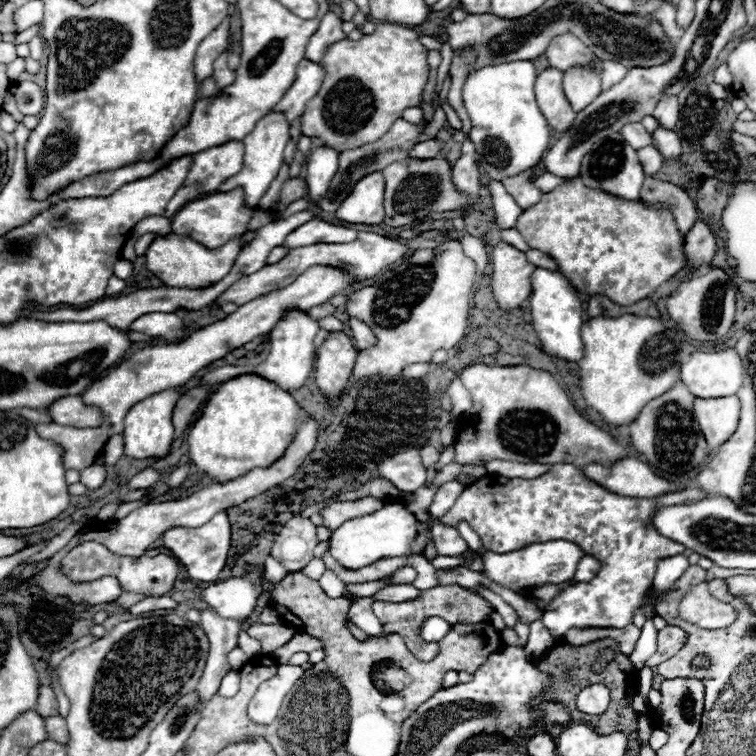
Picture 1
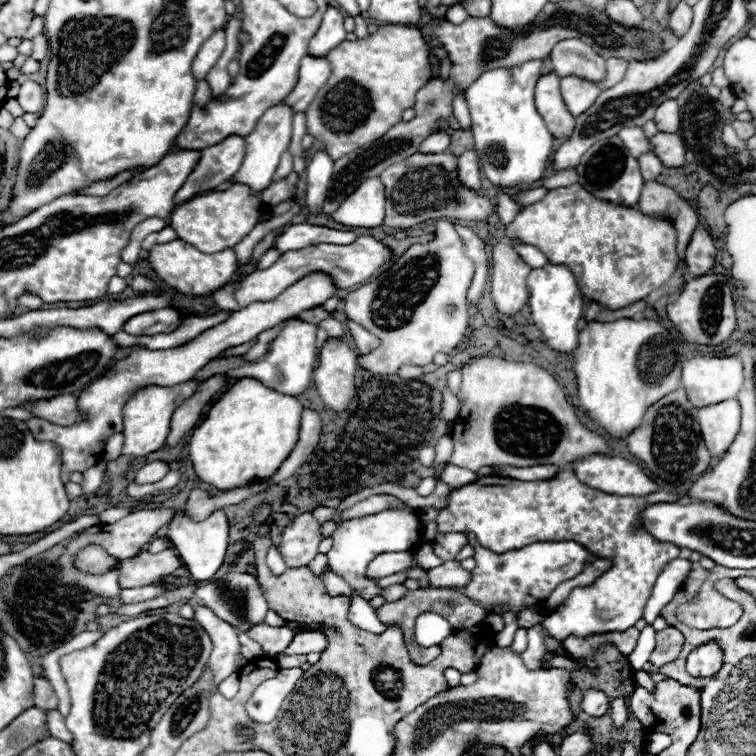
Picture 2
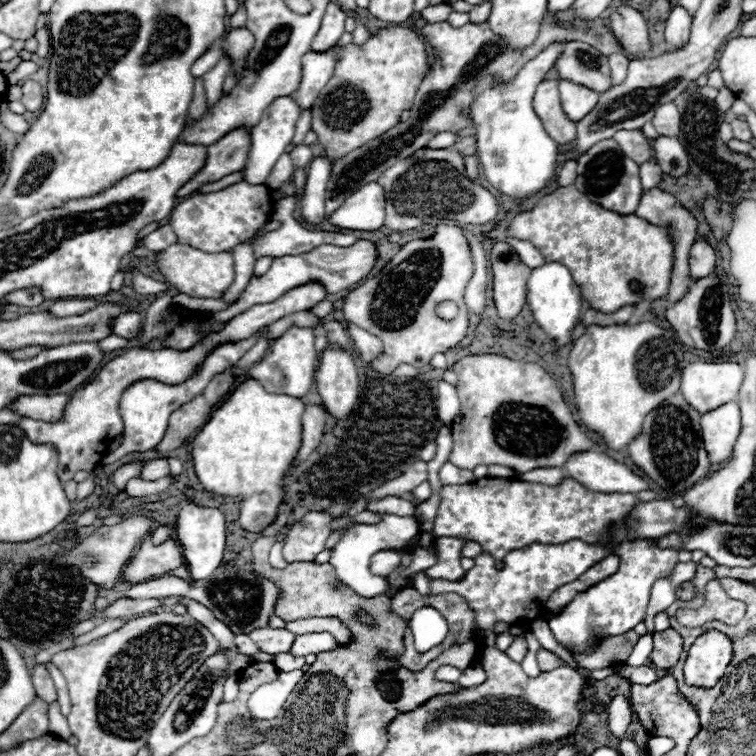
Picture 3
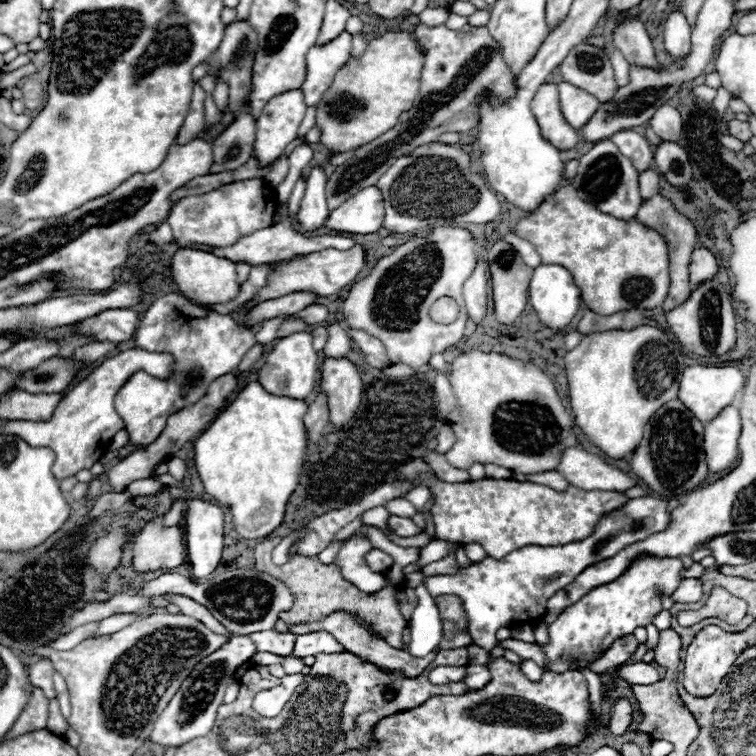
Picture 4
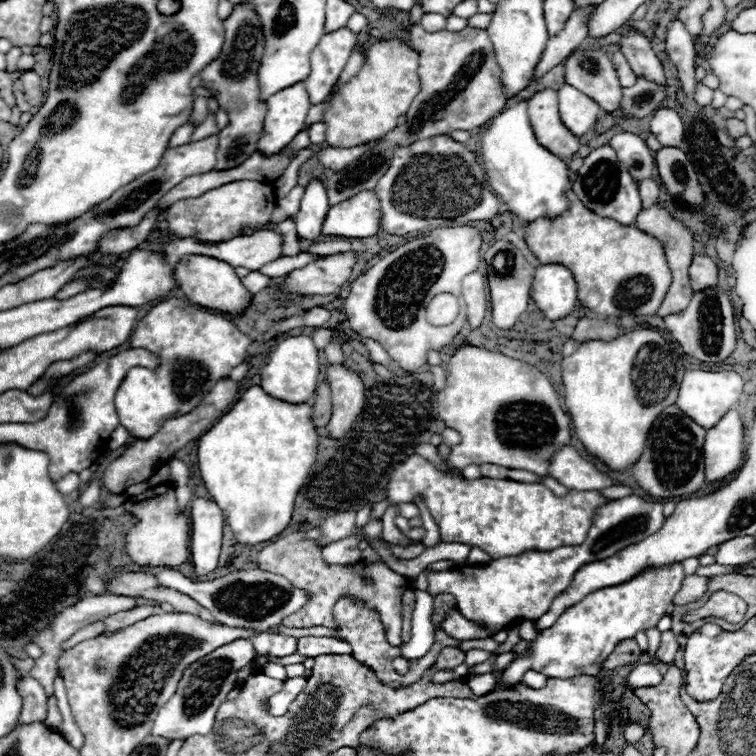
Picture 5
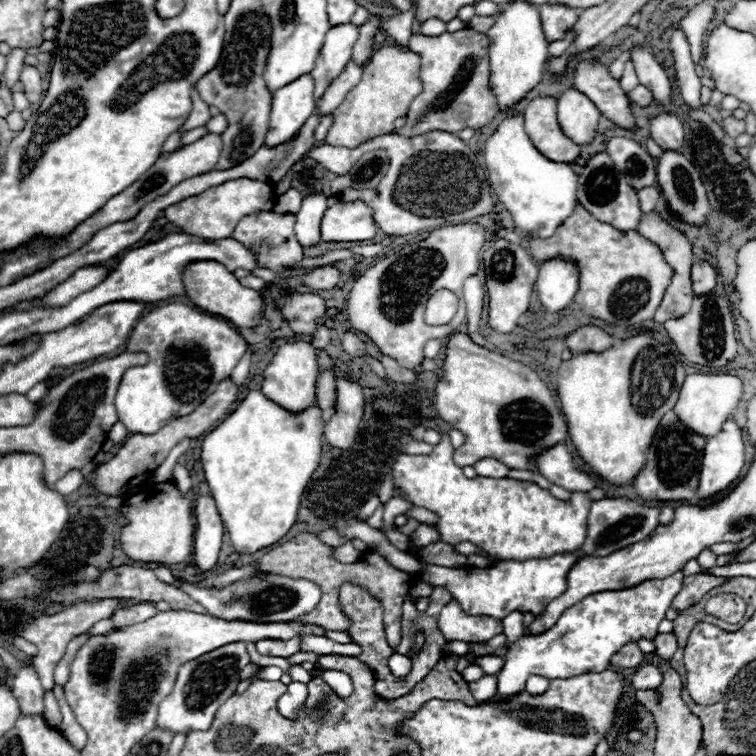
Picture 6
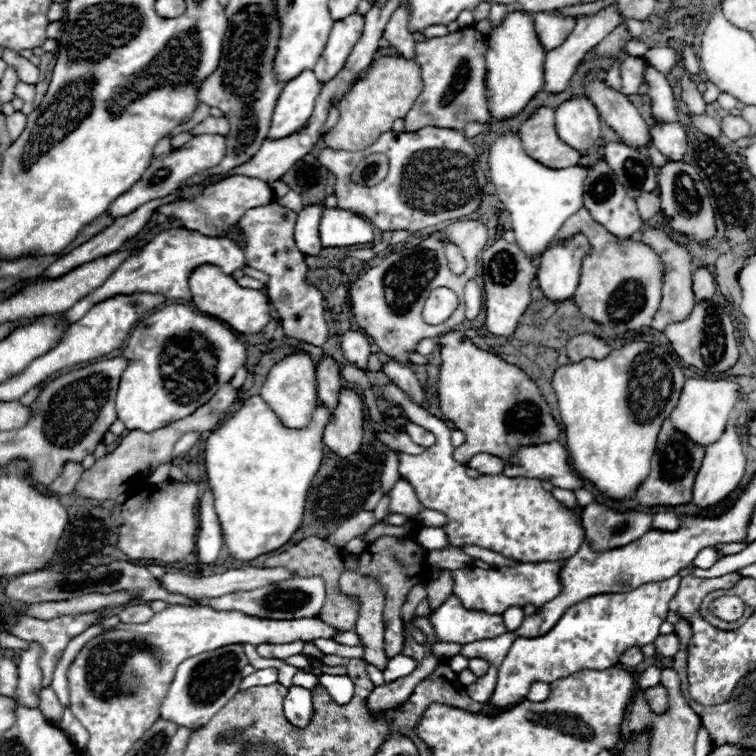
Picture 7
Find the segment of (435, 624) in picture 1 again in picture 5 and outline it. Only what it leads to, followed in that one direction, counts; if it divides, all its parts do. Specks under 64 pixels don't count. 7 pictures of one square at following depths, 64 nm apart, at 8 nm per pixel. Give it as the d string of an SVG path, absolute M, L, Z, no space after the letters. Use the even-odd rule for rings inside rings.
M415 590L415 608L412 613L412 638L408 644L402 646L402 656L408 660L422 658L434 644L434 624L430 622L432 616L432 596L425 591Z

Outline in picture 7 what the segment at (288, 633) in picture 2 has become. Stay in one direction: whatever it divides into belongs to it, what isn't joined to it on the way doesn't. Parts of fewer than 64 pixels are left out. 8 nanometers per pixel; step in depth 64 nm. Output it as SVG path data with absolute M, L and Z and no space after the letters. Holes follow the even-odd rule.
M300 640L290 642L290 644L260 644L258 646L258 654L264 656L264 658L280 658L280 660L286 660L288 656L300 654L302 648L304 648L304 642L300 642Z

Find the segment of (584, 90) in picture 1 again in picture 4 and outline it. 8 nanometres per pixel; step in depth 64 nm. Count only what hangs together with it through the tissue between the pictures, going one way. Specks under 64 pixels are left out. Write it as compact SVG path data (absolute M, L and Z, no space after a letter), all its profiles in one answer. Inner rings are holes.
M566 82L558 84L558 96L560 96L562 116L574 130L582 130L600 106L600 102L594 100L594 96Z

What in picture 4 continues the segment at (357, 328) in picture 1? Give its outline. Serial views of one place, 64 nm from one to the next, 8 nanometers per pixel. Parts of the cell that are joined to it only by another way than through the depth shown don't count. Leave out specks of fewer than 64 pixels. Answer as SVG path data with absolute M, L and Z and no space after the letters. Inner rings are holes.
M350 330L350 338L352 338L354 346L360 352L364 352L366 364L370 364L374 368L384 368L384 366L390 364L388 362L388 356L386 356L386 350L384 350L382 342L378 342L378 338L368 336L362 330Z

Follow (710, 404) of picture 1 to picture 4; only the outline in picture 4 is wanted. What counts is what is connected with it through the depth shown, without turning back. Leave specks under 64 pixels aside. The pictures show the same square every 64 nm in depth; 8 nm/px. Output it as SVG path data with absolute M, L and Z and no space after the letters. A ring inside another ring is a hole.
M728 406L714 418L714 422L704 424L704 454L708 472L726 472L734 466L738 458L738 438L742 432L738 406Z

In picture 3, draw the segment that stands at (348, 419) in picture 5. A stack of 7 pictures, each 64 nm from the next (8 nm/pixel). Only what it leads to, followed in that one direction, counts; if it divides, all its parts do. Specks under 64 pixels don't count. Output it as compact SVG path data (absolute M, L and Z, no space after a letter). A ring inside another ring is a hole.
M328 346L320 354L316 388L326 410L336 420L350 416L360 396L360 380L354 358L344 350L334 350Z

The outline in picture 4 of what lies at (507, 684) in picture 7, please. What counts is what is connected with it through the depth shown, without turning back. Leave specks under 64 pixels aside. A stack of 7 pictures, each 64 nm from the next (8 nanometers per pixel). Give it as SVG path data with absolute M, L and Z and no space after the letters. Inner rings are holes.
M644 556L636 560L622 578L590 590L590 594L580 598L574 606L568 606L548 626L548 642L542 644L546 670L560 674L572 670L572 666L586 668L586 664L604 654L614 640L632 634L638 626L652 624L656 614L662 610L660 594L672 596L672 592L680 586L680 570L680 558Z

